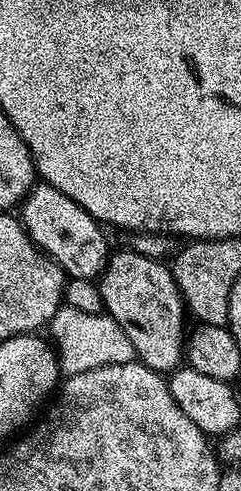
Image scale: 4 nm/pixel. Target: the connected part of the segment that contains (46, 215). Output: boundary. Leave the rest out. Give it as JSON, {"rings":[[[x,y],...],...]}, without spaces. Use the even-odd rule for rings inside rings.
{"rings":[[[35,182],[20,204],[20,218],[30,240],[49,259],[56,261],[56,265],[60,265],[62,272],[69,278],[97,280],[101,276],[112,254],[112,247],[106,244],[107,232],[103,224],[83,207],[76,205],[72,197],[60,193],[60,189],[51,183]]]}

